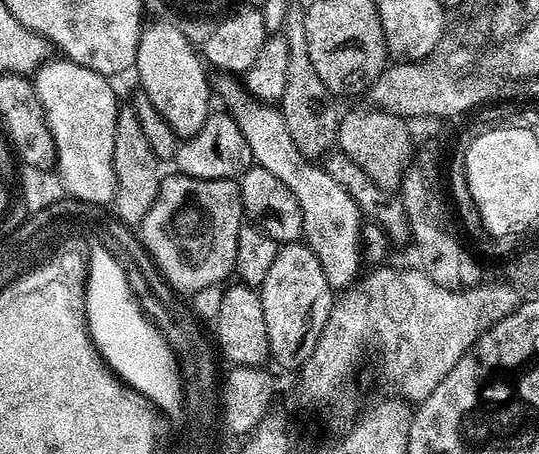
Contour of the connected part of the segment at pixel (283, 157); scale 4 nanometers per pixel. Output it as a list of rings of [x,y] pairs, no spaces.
[[[222,73],[216,79],[216,95],[227,103],[229,115],[238,122],[238,128],[244,133],[244,141],[248,141],[251,160],[257,166],[268,169],[272,177],[284,181],[288,189],[292,189],[292,197],[300,201],[302,214],[302,234],[304,243],[319,258],[320,266],[333,289],[346,289],[359,278],[358,266],[363,266],[362,257],[362,213],[356,201],[348,197],[348,189],[339,185],[335,179],[328,177],[325,166],[315,160],[304,157],[300,149],[296,149],[296,141],[292,141],[292,133],[288,133],[288,125],[284,125],[281,110],[273,103],[263,103],[244,96],[244,87],[237,78]]]

